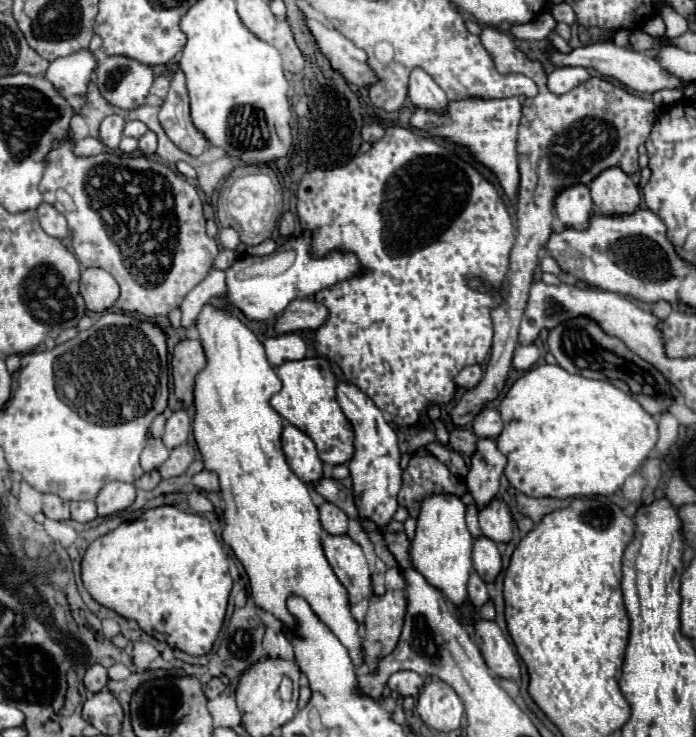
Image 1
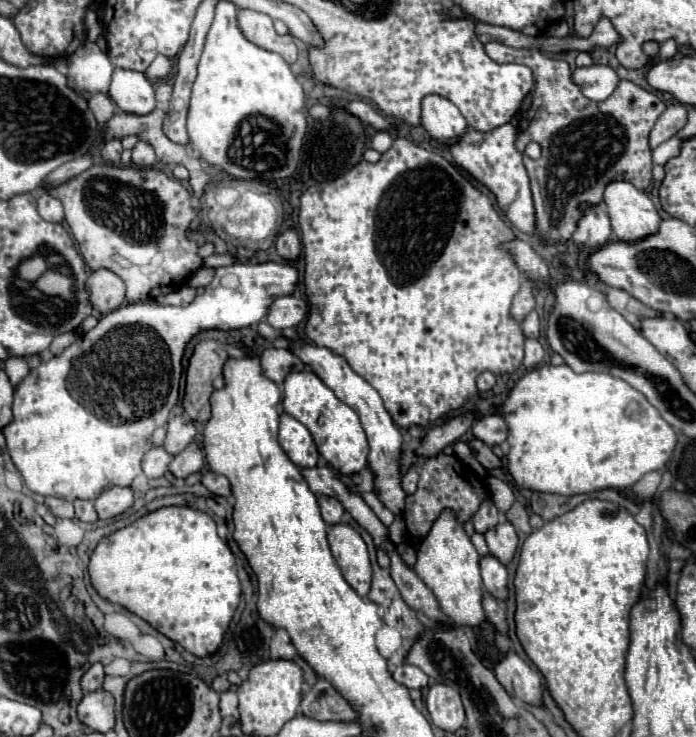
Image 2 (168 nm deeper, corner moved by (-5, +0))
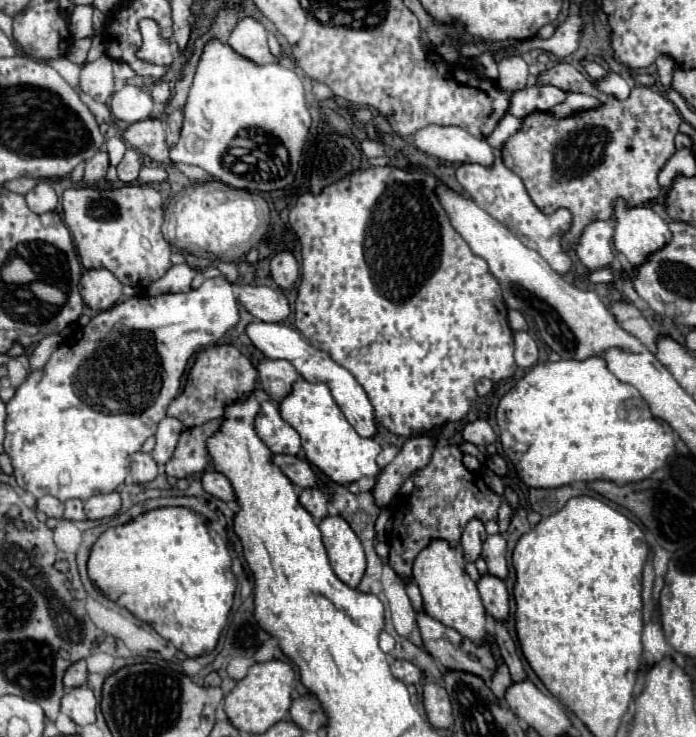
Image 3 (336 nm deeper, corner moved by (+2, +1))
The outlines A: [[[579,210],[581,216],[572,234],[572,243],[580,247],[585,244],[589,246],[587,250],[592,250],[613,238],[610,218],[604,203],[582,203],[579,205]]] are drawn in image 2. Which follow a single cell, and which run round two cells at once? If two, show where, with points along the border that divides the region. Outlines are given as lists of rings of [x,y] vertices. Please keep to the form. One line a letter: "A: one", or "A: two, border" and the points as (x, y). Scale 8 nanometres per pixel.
A: one

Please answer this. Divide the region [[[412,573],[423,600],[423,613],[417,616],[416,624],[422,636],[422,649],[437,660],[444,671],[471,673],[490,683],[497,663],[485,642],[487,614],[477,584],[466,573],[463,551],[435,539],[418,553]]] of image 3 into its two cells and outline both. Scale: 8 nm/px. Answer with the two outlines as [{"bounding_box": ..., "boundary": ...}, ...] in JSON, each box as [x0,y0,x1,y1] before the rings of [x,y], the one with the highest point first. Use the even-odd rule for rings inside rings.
[{"bounding_box":[412,539,486,645],"boundary":[[[435,539],[418,553],[413,563],[412,573],[413,581],[417,583],[422,594],[423,613],[430,615],[445,627],[458,631],[475,645],[486,643],[486,610],[481,603],[477,584],[466,573],[465,559],[460,548],[455,549],[450,547],[448,542]]]},{"bounding_box":[416,613,497,683],"boundary":[[[422,613],[417,616],[416,627],[420,629],[423,642],[423,650],[431,655],[434,660],[439,662],[444,671],[462,671],[471,673],[490,683],[497,669],[497,663],[489,650],[488,643],[475,645],[470,639],[460,635],[458,631],[453,631],[450,627],[445,627],[436,619],[432,619],[430,615]]]}]

